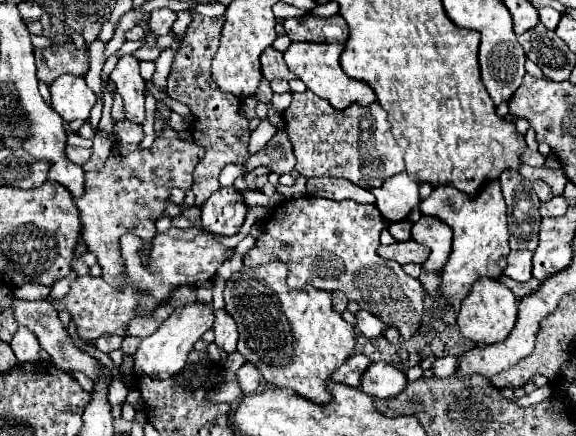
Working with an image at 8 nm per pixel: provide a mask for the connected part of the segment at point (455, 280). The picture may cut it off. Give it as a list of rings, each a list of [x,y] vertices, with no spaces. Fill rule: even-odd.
[[[490,182],[486,190],[478,198],[466,198],[466,194],[452,190],[448,186],[434,188],[430,198],[426,198],[420,204],[422,214],[434,214],[436,218],[442,218],[452,230],[454,230],[454,248],[450,252],[450,258],[446,266],[440,272],[440,286],[438,292],[442,294],[442,300],[436,302],[438,310],[432,314],[432,320],[444,318],[444,308],[452,308],[460,304],[472,284],[484,276],[498,280],[504,274],[506,258],[510,254],[508,248],[508,222],[506,222],[506,204],[502,198],[500,182]]]

